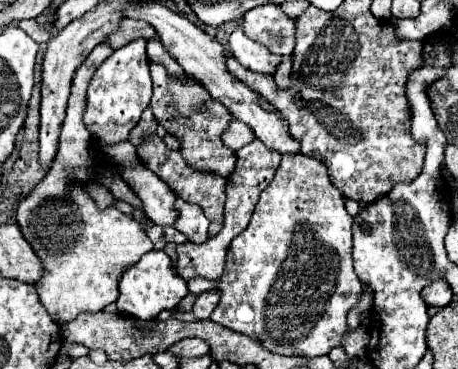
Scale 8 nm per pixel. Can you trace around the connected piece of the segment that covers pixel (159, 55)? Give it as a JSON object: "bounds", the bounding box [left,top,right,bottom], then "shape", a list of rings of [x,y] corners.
{"bounds":[148,37,184,77],"shape":[[[154,37],[154,39],[148,41],[148,59],[150,59],[152,63],[164,65],[166,71],[172,73],[172,75],[178,75],[178,77],[184,75],[184,69],[182,69],[182,67],[178,65],[178,61],[164,49],[164,45],[160,43],[158,37]]]}

